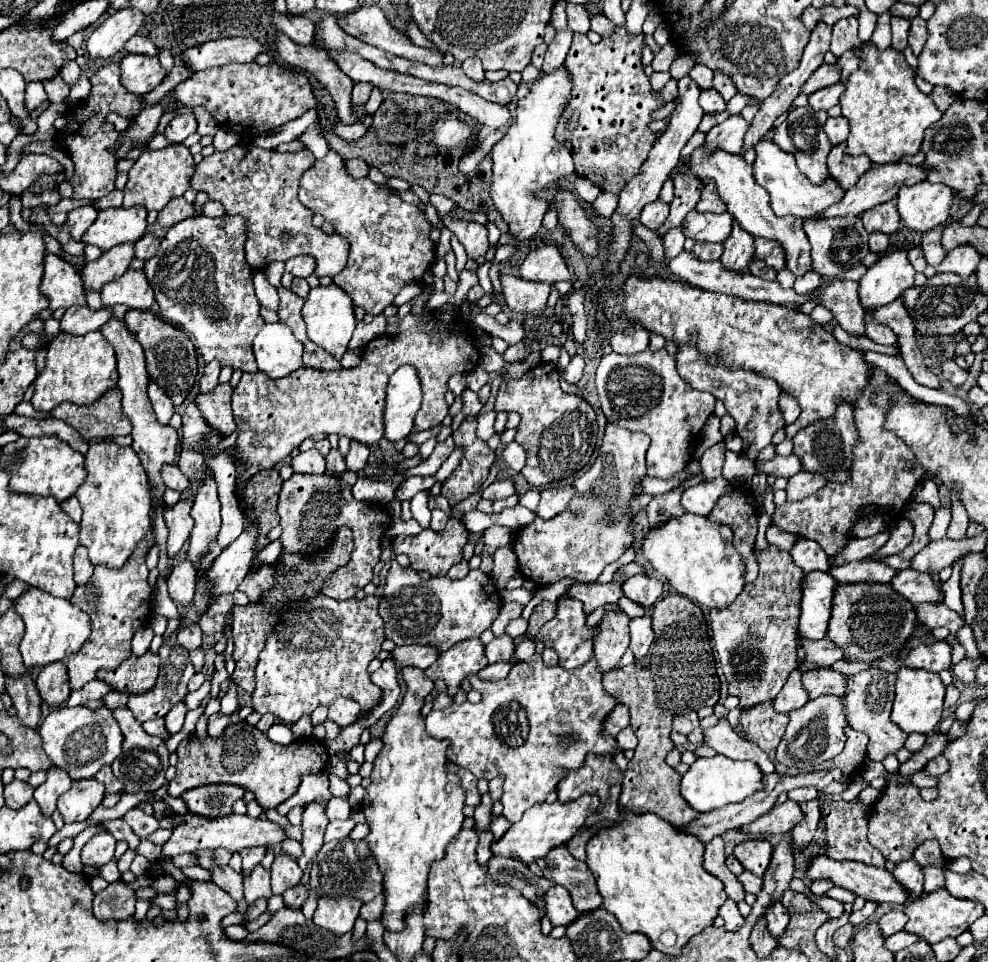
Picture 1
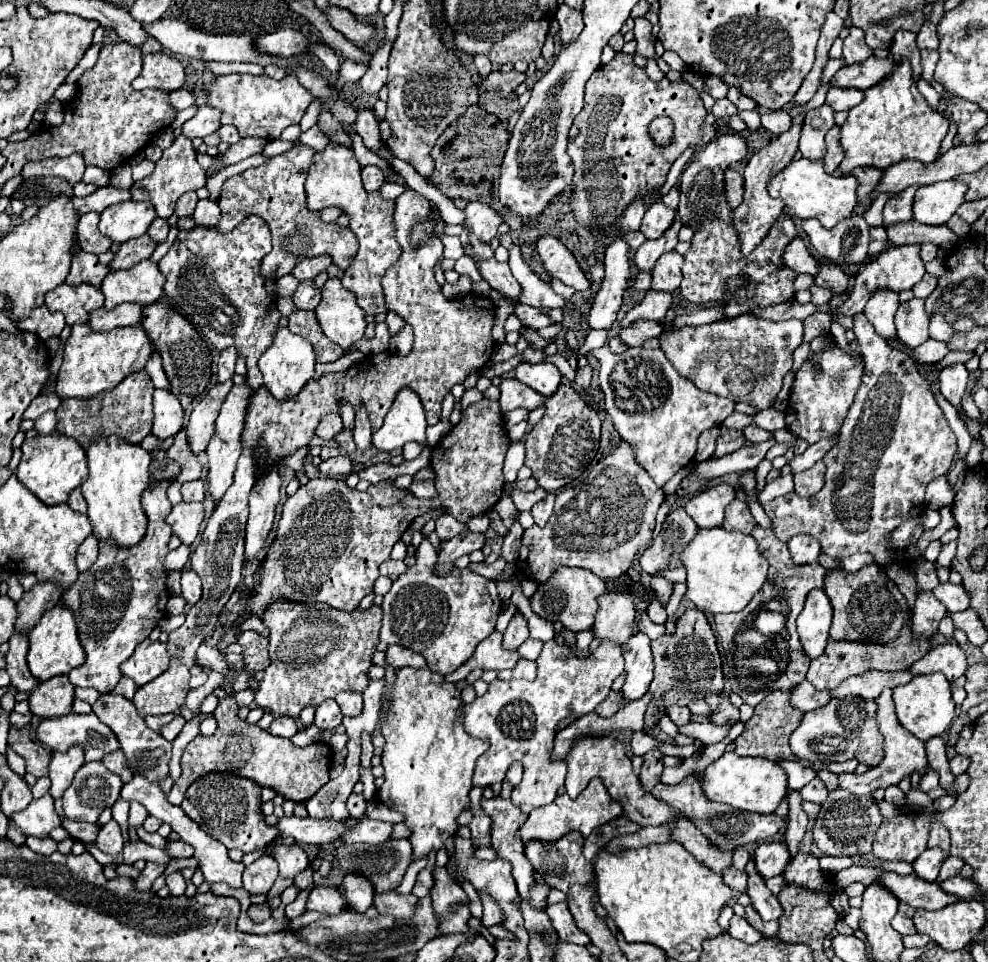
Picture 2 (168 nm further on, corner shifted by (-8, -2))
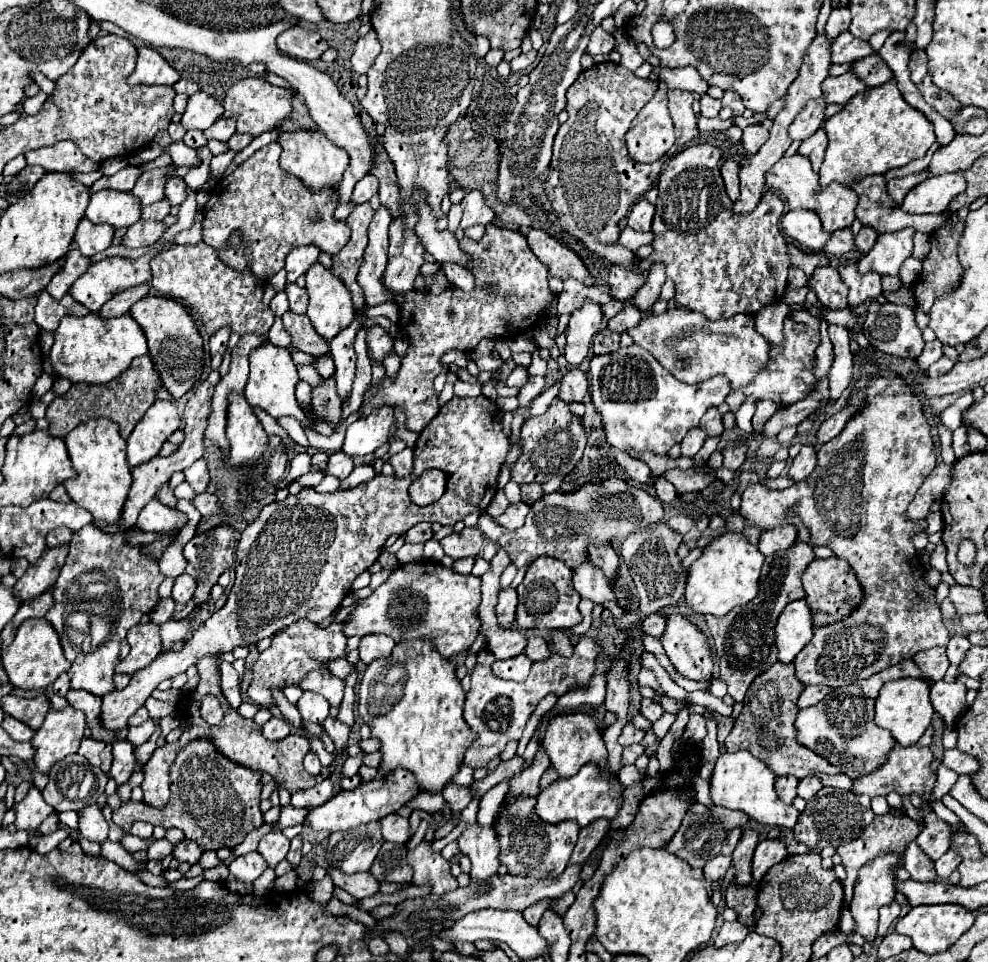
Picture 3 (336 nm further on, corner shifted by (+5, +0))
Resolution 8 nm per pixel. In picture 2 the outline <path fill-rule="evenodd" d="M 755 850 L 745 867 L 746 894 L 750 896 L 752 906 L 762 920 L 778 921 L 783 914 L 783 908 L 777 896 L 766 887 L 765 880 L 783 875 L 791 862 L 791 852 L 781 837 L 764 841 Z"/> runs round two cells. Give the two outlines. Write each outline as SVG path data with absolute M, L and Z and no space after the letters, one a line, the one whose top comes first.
M781 837L776 840L764 841L753 853L756 869L765 880L783 875L791 862L791 852Z
M750 855L750 860L747 861L745 872L747 873L746 894L750 896L755 911L764 921L778 921L783 914L783 908L777 896L766 887L765 878L756 869L753 855Z

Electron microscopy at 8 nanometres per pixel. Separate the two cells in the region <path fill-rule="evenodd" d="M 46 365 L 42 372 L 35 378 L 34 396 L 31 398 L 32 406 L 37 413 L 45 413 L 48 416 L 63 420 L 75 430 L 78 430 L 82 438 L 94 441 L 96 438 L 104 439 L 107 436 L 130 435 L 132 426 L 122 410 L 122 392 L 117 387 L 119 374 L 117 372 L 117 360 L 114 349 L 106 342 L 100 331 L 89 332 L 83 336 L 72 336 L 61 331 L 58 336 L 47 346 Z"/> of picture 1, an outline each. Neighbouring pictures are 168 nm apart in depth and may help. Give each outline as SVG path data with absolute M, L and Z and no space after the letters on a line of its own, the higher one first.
M61 331L47 346L46 365L35 378L32 406L37 413L50 416L57 406L64 402L71 404L94 404L103 394L117 387L119 374L114 349L106 342L100 331L83 336L72 336Z
M116 387L103 394L94 404L79 405L64 402L61 406L57 406L50 416L63 420L78 430L87 441L104 439L107 436L130 435L132 426L130 419L122 410L122 397L122 392Z

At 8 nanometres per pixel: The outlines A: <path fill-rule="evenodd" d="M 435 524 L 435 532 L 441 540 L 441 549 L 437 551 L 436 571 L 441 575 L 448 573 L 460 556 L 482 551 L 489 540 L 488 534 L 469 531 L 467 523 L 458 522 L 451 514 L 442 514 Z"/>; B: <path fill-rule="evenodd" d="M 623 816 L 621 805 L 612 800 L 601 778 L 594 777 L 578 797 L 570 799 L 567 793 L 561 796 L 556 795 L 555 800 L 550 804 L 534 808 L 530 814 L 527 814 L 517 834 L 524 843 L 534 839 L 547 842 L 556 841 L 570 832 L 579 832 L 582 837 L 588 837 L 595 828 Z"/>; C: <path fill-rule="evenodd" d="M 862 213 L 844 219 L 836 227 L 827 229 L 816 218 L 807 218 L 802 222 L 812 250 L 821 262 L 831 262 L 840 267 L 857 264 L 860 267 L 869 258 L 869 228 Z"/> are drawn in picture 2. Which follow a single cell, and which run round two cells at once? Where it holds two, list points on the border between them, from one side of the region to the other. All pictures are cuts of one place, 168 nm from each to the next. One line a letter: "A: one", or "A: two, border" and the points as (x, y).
A: two, border (468, 531), (460, 532), (441, 542)
B: one
C: one

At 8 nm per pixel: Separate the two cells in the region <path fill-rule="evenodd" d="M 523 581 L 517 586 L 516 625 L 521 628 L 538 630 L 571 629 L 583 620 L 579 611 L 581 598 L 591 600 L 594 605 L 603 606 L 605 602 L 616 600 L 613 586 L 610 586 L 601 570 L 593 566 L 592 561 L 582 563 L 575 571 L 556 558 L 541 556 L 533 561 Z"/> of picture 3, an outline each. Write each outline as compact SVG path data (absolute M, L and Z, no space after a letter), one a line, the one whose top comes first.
M541 556L533 561L523 581L517 586L516 625L521 628L538 628L538 630L571 629L583 620L579 611L581 598L573 589L573 571L556 558Z
M592 561L582 563L573 571L573 589L580 598L591 600L594 605L603 606L605 602L616 600L613 586L610 586L601 570L593 566Z

